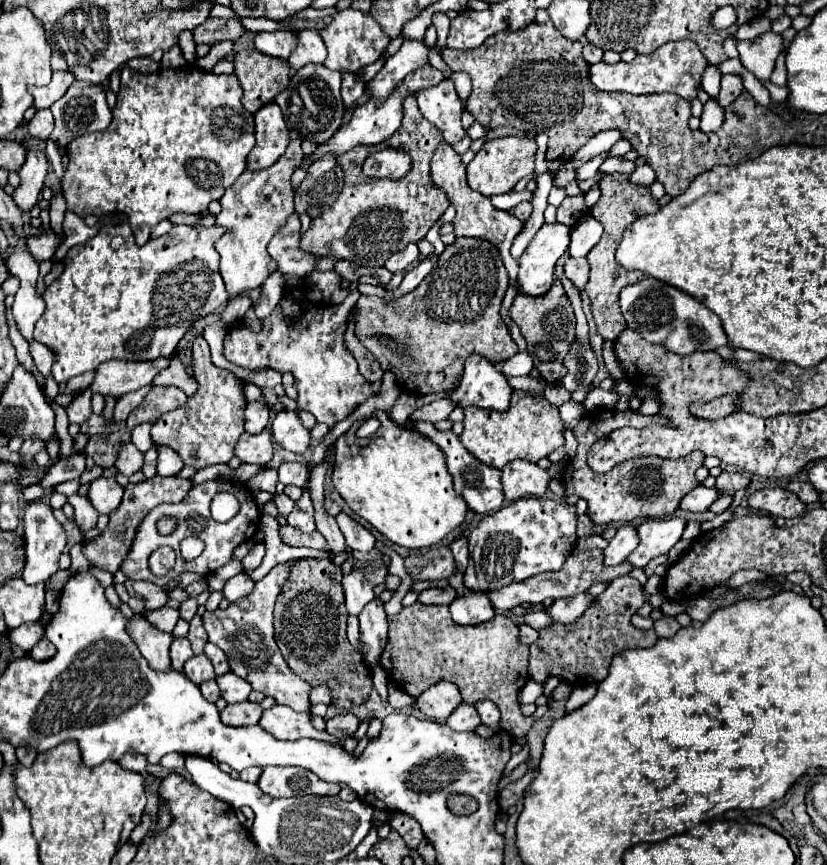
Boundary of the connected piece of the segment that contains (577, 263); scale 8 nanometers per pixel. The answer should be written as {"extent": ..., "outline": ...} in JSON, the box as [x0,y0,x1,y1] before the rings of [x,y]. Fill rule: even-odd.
{"extent":[565,259,589,289],"outline":[[[567,259],[567,263],[565,263],[565,275],[579,287],[579,289],[583,289],[585,287],[585,283],[587,283],[587,279],[589,279],[589,265],[585,267],[585,263],[583,263],[585,259]]]}

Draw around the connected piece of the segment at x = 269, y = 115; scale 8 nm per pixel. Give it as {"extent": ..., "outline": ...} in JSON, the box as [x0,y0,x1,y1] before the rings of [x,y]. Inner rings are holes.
{"extent":[247,103,289,171],"outline":[[[277,103],[263,105],[255,113],[255,147],[247,157],[247,169],[259,171],[273,165],[289,145],[289,129]]]}

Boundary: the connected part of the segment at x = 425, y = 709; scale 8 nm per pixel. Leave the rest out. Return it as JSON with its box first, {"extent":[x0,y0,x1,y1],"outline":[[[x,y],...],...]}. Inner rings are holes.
{"extent":[417,681,461,723],"outline":[[[439,681],[417,697],[417,707],[429,719],[445,723],[449,713],[461,703],[461,693],[451,681]]]}

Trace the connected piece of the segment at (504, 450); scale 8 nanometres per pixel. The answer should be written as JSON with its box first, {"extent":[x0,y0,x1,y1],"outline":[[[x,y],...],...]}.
{"extent":[459,391,565,469],"outline":[[[513,391],[509,411],[501,413],[477,407],[465,407],[463,411],[465,429],[459,439],[469,453],[473,453],[489,467],[503,469],[513,459],[527,459],[531,463],[537,463],[565,443],[563,421],[559,419],[557,407],[551,407],[545,399],[535,399],[523,391]]]}

